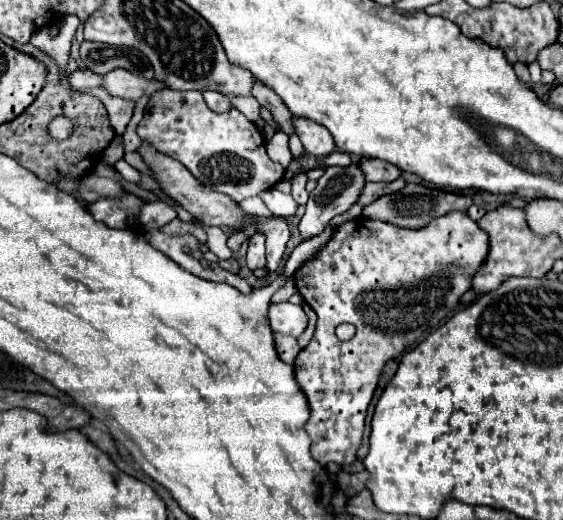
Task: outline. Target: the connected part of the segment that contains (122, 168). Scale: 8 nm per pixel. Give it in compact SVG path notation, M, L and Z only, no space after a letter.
M124 159L119 160L114 167L122 175L122 177L128 182L139 185L140 183L140 173L129 165Z

